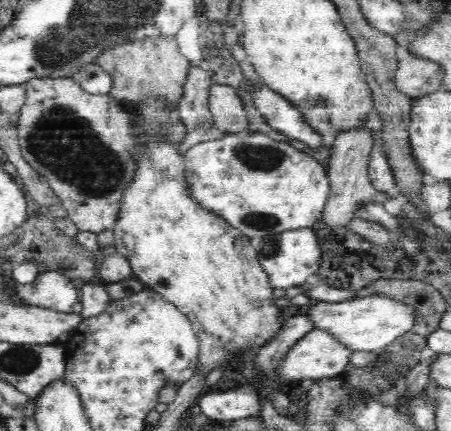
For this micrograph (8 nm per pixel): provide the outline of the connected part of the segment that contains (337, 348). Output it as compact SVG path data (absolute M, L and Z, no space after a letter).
M314 328L304 338L301 338L287 354L284 364L282 364L281 376L285 382L304 378L314 380L338 378L352 368L350 358L354 351L356 350L351 346L338 340L337 333L332 329Z

